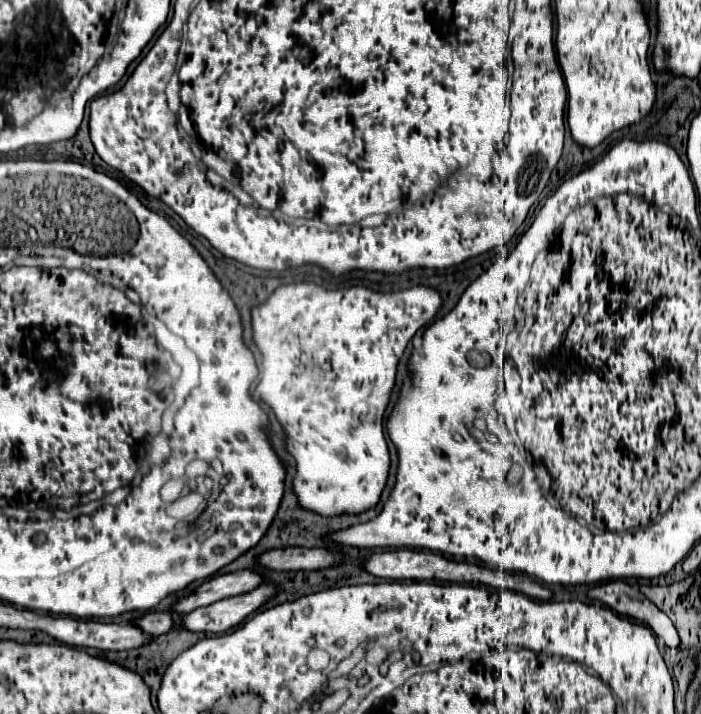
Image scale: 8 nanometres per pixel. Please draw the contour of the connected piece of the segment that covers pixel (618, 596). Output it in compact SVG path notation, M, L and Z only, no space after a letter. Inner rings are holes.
M610 581L604 585L594 587L588 593L592 599L598 599L612 611L620 615L628 615L634 619L640 619L650 625L650 629L664 639L668 647L678 647L678 633L672 625L672 621L654 605L650 603L634 585L628 585L626 581Z

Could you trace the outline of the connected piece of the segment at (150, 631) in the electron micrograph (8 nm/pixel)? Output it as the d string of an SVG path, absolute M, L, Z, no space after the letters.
M146 613L138 619L132 621L132 625L138 625L142 629L142 633L154 637L154 635L162 635L168 633L174 625L172 615L170 613Z

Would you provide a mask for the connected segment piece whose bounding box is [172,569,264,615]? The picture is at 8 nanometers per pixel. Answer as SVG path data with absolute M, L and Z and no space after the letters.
M236 571L236 573L226 573L226 575L214 575L208 581L204 581L194 593L178 599L172 605L172 613L184 615L190 613L198 607L206 607L210 603L216 603L220 599L244 595L252 589L256 589L264 581L262 575L254 571Z

